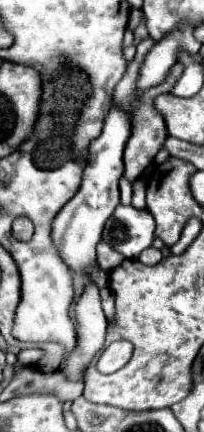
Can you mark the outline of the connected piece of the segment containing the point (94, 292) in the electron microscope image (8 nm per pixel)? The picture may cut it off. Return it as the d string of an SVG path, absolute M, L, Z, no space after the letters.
M92 281L76 303L76 349L64 361L64 373L70 381L82 379L88 361L105 345L107 319L102 311L100 290Z

